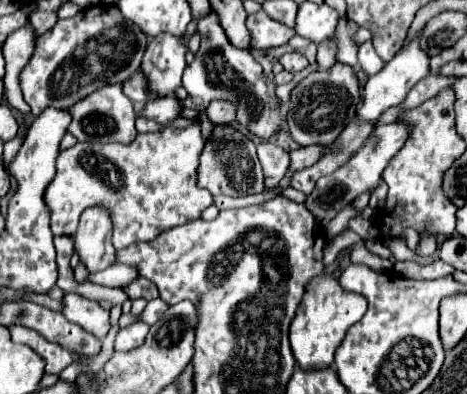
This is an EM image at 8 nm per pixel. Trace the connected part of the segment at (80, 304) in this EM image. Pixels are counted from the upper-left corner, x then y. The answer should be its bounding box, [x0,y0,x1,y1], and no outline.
[62,294,110,338]

